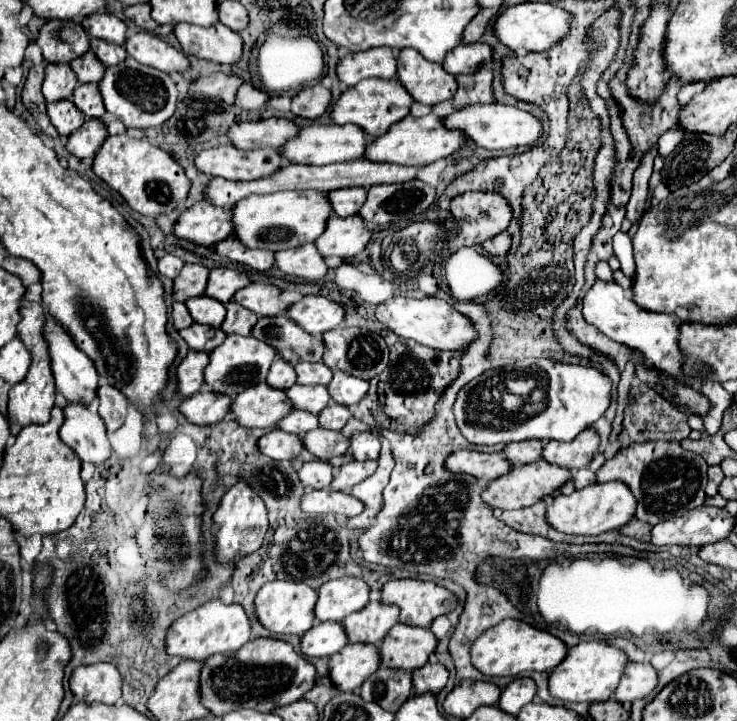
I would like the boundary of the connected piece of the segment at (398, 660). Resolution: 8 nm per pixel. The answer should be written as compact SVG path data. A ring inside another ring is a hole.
M395 624L379 646L381 666L417 670L437 648L437 638L429 628Z

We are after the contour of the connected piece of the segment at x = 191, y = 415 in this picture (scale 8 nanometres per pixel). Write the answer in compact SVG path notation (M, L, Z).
M199 390L195 396L181 402L179 410L193 424L215 424L221 422L231 410L231 396L215 396L215 392Z

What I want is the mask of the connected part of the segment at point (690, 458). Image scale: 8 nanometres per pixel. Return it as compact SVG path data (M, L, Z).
M651 440L643 444L629 444L621 448L611 460L597 470L597 482L621 480L637 498L635 518L649 524L659 524L671 516L689 512L705 502L707 484L707 462L695 452L687 452L679 442Z

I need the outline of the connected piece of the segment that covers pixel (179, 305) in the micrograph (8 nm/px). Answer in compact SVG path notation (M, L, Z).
M175 302L173 304L173 326L177 328L177 330L181 330L181 328L187 328L187 326L191 326L193 324L193 318L191 318L191 314L187 312L187 306L183 304L183 302Z

